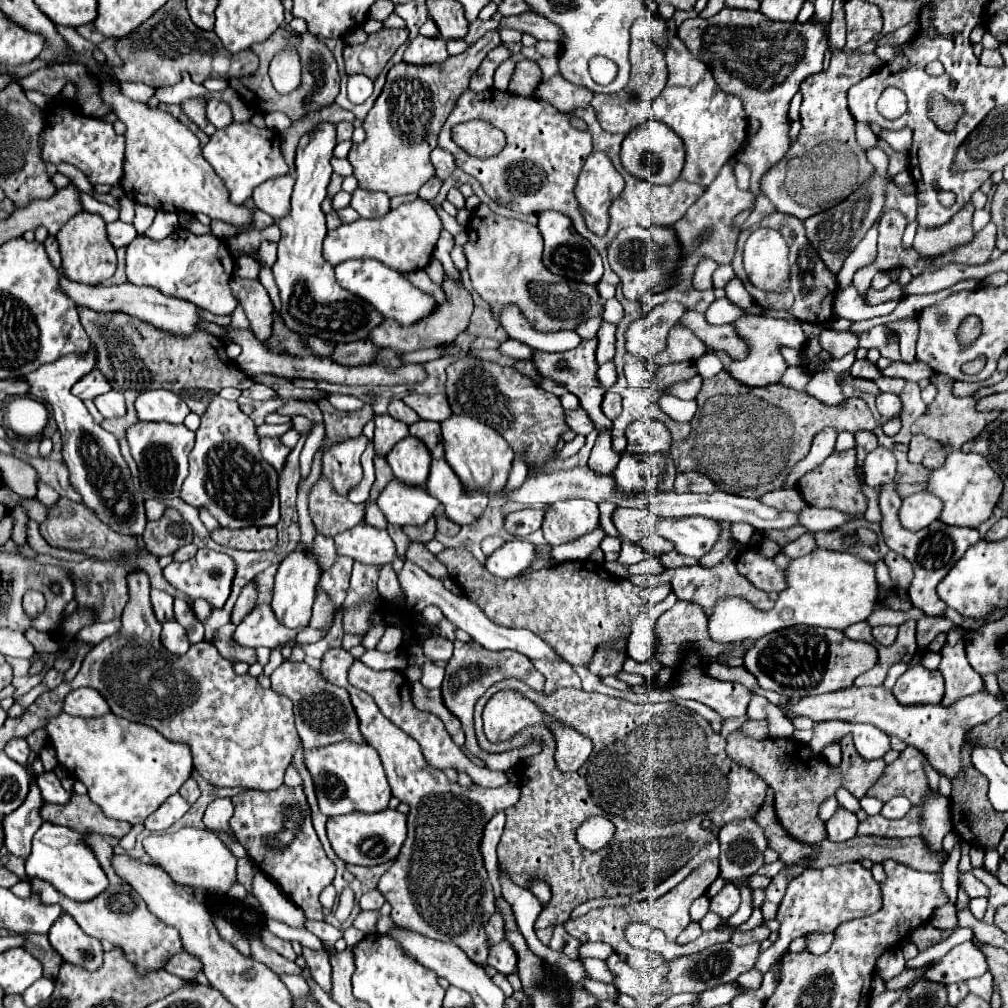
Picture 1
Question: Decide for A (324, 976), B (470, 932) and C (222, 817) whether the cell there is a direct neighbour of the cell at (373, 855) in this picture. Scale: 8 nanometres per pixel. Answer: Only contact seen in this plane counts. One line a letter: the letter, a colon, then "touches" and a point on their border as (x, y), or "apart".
A: apart
B: touches (404, 840)
C: apart

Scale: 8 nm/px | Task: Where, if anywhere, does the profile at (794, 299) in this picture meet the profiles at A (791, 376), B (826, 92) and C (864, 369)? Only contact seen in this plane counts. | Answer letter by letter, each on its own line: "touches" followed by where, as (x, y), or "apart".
A: apart
B: touches (791, 214)
C: apart

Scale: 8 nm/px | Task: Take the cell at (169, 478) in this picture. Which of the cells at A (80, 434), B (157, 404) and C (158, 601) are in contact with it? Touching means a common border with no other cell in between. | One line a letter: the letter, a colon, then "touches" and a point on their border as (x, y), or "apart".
A: touches (141, 489)
B: touches (160, 420)
C: apart

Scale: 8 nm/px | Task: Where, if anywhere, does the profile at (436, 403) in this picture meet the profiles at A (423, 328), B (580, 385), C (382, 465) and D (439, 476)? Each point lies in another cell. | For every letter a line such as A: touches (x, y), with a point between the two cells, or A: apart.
A: apart
B: apart
C: apart
D: apart

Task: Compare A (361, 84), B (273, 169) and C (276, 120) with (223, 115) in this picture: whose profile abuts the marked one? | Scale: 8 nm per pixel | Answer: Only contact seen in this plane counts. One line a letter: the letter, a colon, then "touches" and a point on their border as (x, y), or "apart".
A: apart
B: touches (226, 126)
C: apart

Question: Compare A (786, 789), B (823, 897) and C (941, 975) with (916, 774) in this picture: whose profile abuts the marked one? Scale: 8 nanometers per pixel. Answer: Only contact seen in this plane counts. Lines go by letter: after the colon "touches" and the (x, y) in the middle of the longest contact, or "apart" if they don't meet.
A: touches (876, 780)
B: apart
C: apart

